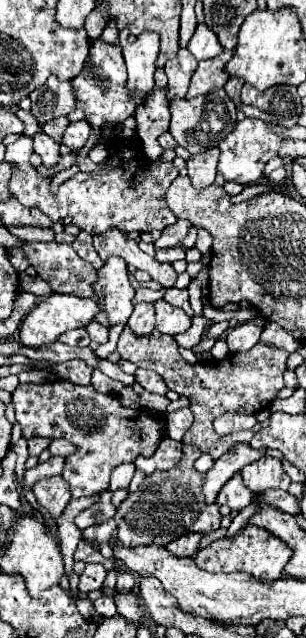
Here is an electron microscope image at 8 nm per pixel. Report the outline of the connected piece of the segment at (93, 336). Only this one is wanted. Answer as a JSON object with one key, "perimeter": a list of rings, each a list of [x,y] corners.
{"perimeter":[[[90,322],[90,324],[86,326],[86,330],[88,330],[90,340],[94,340],[94,342],[98,342],[98,344],[106,344],[106,342],[108,342],[108,328],[104,328],[102,324]]]}

